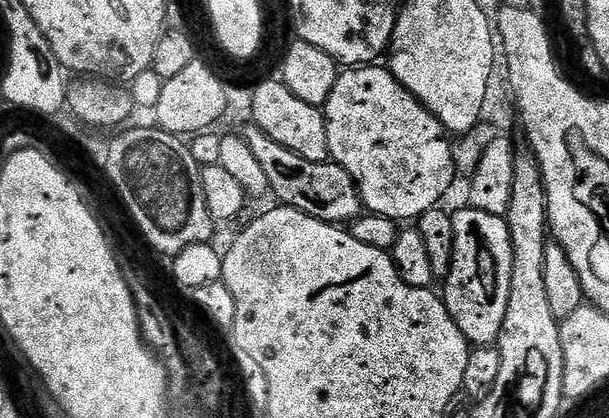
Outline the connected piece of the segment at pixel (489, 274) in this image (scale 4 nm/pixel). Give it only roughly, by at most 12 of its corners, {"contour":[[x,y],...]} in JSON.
{"contour":[[452,212],[443,298],[477,347],[496,344],[511,301],[508,218]]}

